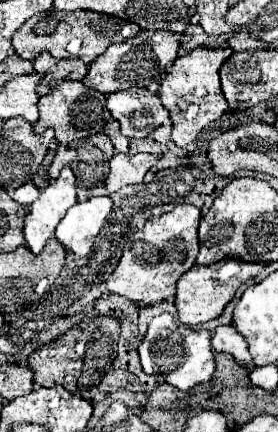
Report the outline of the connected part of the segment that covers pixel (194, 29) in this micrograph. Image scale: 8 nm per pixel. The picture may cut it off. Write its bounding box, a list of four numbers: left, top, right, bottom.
[180,25,230,53]

